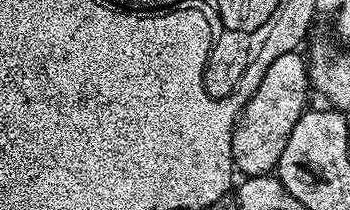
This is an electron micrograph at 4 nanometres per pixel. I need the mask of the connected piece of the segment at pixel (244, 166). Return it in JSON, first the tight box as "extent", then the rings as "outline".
{"extent":[232,52,309,178],"outline":[[[301,52],[284,53],[283,56],[276,57],[272,65],[265,70],[264,77],[261,78],[256,93],[246,102],[245,109],[241,111],[237,121],[234,123],[232,137],[233,163],[235,170],[241,176],[247,178],[267,175],[277,168],[280,155],[287,145],[288,137],[291,136],[296,121],[299,120],[306,109],[306,104],[304,103],[306,101],[306,93],[309,93],[309,91],[309,66]]]}

